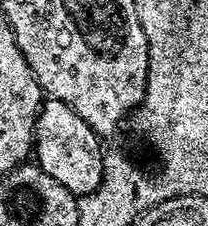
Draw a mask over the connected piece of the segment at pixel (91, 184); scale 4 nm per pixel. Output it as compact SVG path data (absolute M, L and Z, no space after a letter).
M46 97L42 101L33 124L33 149L36 165L40 166L51 180L57 180L59 184L74 196L84 196L93 194L97 190L97 185L101 182L101 167L103 165L103 149L99 143L99 136L91 127L82 120L71 108L54 98Z

